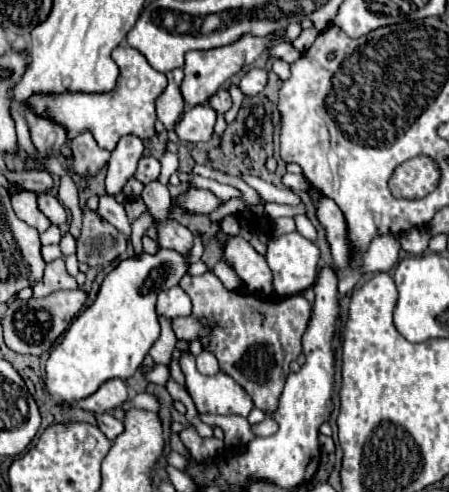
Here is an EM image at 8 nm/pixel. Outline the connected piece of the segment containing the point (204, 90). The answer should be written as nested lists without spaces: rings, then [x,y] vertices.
[[[281,29],[266,37],[240,36],[240,40],[236,40],[236,44],[228,44],[224,48],[212,48],[212,50],[204,50],[204,52],[196,52],[196,50],[194,52],[186,52],[186,58],[184,58],[184,80],[180,84],[180,92],[182,92],[184,102],[188,106],[206,104],[208,98],[226,84],[226,80],[230,80],[242,68],[250,66],[258,58],[258,54],[264,48],[270,47],[275,39],[280,40],[280,42],[291,42],[286,35],[286,30]]]

